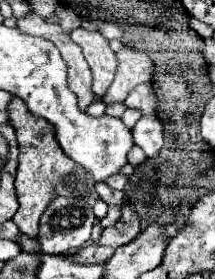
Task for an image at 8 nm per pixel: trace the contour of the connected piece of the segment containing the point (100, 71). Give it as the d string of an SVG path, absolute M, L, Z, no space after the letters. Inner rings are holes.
M83 27L71 31L69 35L83 49L83 55L91 67L93 93L103 97L117 71L117 57L111 51L109 41L99 31L89 31Z

